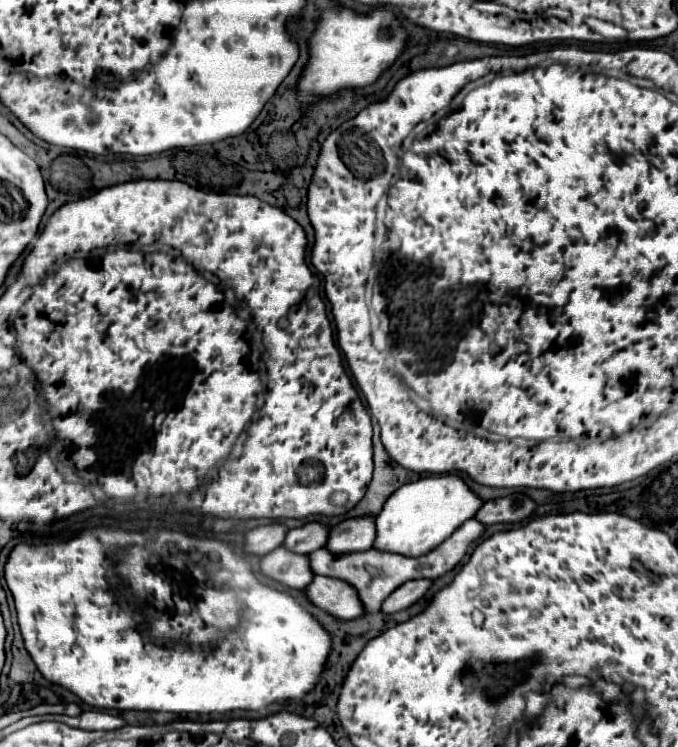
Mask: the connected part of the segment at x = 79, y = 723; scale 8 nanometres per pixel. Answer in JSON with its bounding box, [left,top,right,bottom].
[56,710,126,730]

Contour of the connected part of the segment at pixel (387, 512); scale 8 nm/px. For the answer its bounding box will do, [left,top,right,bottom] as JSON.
[376,476,482,556]

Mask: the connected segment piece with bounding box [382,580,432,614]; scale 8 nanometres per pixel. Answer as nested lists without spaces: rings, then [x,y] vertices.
[[[412,580],[402,584],[400,588],[396,588],[384,602],[382,602],[382,612],[384,614],[394,614],[400,610],[410,608],[414,602],[418,602],[426,590],[430,588],[432,580]]]

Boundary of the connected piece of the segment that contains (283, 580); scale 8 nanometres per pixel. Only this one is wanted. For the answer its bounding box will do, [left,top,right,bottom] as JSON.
[260,548,314,590]

